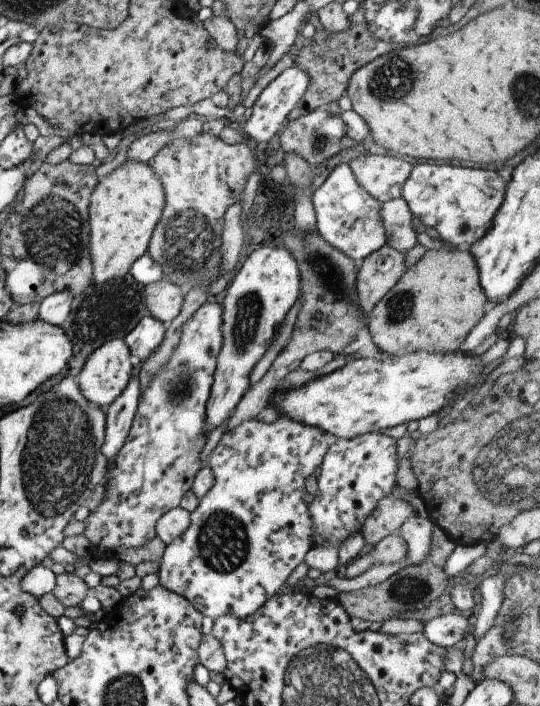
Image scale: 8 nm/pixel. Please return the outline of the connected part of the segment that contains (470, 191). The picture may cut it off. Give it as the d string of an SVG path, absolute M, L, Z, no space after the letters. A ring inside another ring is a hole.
M418 162L410 171L401 198L406 201L413 216L418 218L427 228L434 228L440 235L440 239L446 244L469 248L478 240L482 240L486 234L490 222L500 208L506 187L507 182L500 178L498 172L494 172L494 170L472 170L472 168L456 168L447 164Z

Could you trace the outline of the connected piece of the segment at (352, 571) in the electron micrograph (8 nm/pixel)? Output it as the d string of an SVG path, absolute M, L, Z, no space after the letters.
M392 533L382 539L375 547L368 547L358 558L350 561L343 569L342 575L348 579L364 574L368 568L376 564L392 564L406 558L408 544L400 533Z

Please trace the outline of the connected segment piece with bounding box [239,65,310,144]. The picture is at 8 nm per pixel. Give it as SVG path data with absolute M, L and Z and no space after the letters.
M296 65L286 68L276 77L267 88L258 96L252 106L252 114L247 121L240 122L240 129L243 135L252 138L255 142L269 142L285 125L290 111L301 101L307 93L310 78Z

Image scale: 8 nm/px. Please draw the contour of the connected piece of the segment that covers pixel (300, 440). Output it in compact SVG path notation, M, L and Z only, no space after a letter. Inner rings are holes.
M284 415L278 417L273 423L265 423L257 418L246 420L240 426L236 426L234 430L226 431L208 456L207 464L214 473L214 486L204 498L199 499L196 510L191 512L191 523L186 528L186 532L165 546L165 551L159 563L159 571L157 572L159 584L186 598L203 616L210 616L210 618L216 619L222 614L236 614L238 618L248 618L251 614L254 614L261 606L265 605L265 602L271 596L274 596L276 592L280 592L280 589L290 577L292 570L304 561L304 556L315 546L314 540L312 540L314 524L312 524L310 514L308 514L309 504L303 499L306 493L305 482L308 477L317 472L319 466L324 462L328 449L326 434L322 429L294 422Z

